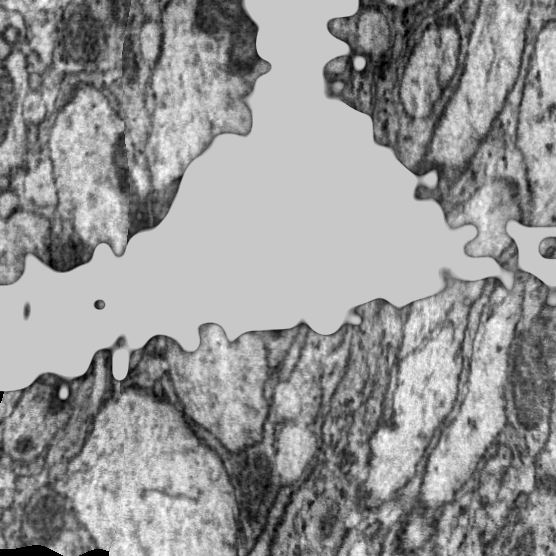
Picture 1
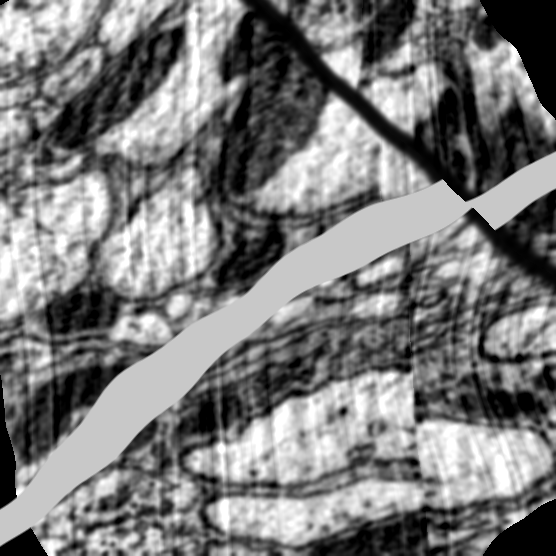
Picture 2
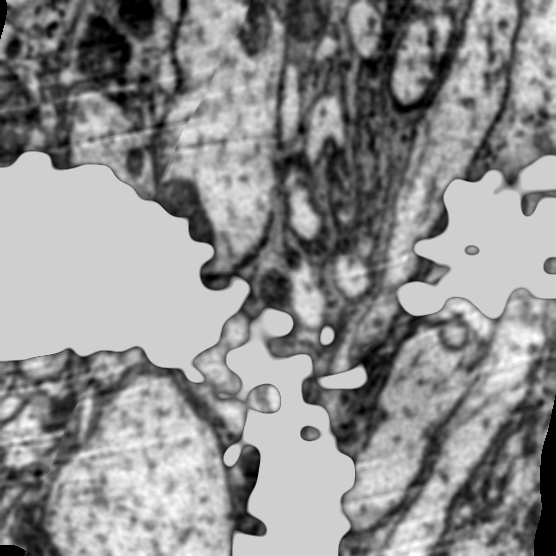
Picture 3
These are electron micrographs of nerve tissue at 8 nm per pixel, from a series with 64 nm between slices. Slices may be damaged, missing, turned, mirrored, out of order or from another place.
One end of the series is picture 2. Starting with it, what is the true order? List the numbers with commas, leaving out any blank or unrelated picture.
2, 1, 3

